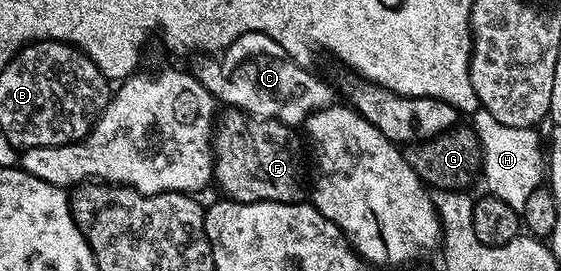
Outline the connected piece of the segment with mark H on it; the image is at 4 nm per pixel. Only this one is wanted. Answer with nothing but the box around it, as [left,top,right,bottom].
[472,107,544,208]

